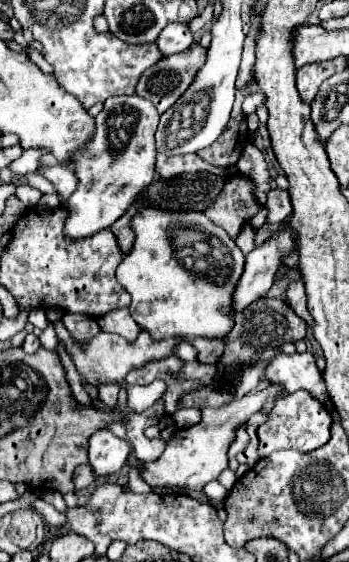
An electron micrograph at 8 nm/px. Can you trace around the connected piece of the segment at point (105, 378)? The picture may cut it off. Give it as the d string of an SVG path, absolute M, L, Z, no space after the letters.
M61 320L55 322L53 326L57 338L63 342L65 350L69 352L69 356L71 356L77 372L81 374L83 382L91 384L93 388L99 388L103 384L115 384L117 380L123 380L131 372L131 368L143 368L145 364L149 364L153 360L163 360L165 356L171 356L175 352L175 346L179 342L185 342L185 340L153 340L149 336L149 332L141 330L135 342L127 342L123 336L117 336L117 334L99 332L97 336L93 336L85 344L77 344Z

